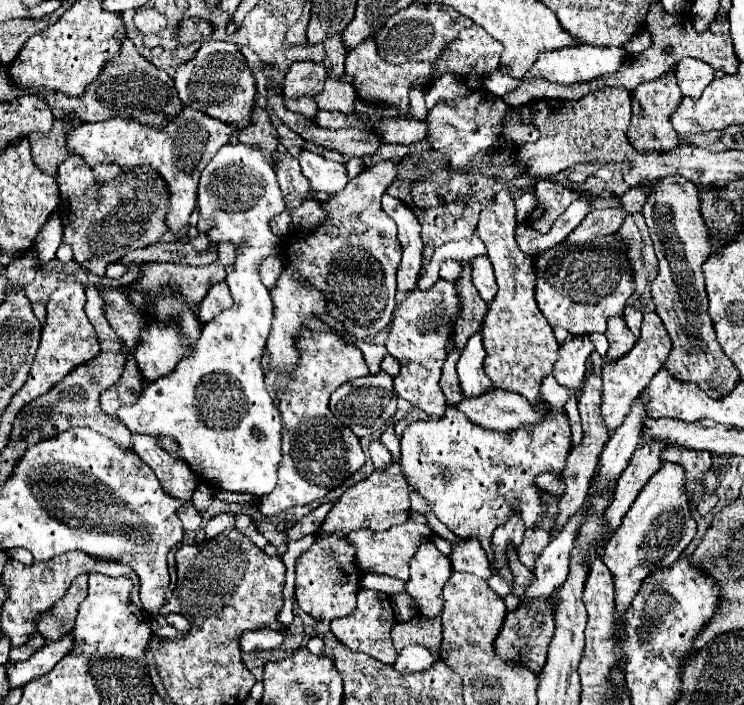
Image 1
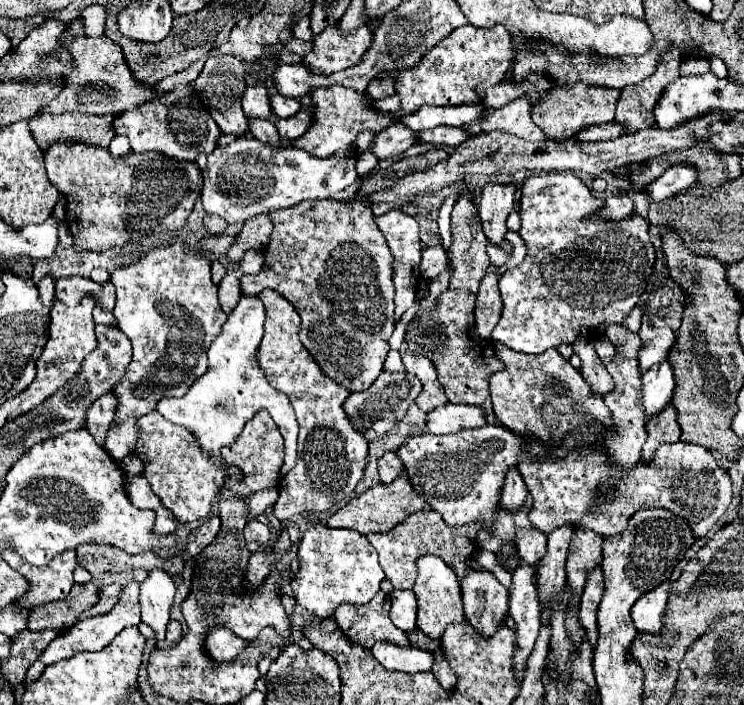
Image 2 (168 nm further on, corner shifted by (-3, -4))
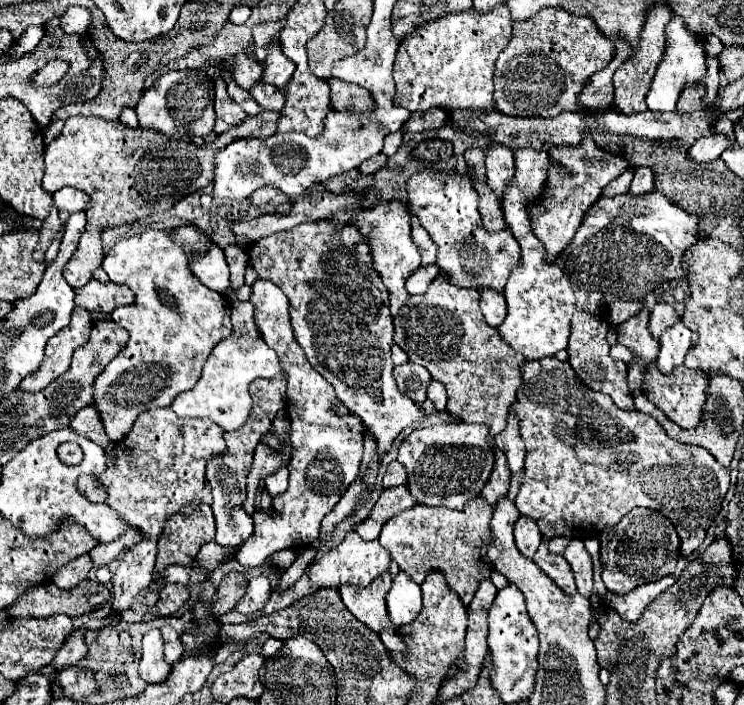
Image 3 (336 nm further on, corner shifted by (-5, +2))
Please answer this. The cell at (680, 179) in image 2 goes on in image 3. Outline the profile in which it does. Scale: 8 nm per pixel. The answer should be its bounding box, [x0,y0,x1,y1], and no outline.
[688,136,728,162]

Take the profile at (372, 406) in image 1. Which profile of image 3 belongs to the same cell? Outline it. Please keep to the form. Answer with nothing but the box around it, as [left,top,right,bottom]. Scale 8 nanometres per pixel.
[394,362,432,404]

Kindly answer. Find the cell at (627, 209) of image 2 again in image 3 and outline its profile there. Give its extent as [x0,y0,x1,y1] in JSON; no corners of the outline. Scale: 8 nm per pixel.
[628,168,654,194]

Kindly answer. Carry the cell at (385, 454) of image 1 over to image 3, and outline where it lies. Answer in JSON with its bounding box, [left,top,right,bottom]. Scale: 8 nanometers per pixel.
[382,460,406,488]

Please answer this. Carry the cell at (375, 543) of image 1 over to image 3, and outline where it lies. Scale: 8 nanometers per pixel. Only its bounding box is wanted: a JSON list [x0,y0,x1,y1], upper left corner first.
[380,496,494,606]

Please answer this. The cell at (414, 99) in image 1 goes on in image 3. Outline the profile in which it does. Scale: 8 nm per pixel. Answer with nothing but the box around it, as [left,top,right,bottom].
[394,6,512,112]

